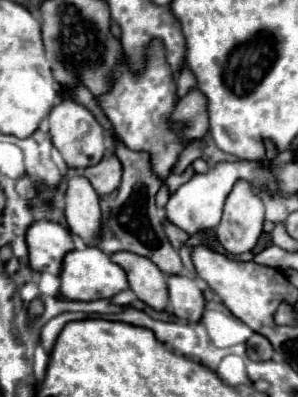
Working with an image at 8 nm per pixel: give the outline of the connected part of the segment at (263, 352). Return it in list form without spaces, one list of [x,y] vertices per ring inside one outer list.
[[[254,333],[254,335],[246,341],[246,353],[248,353],[248,357],[250,357],[252,361],[268,361],[268,359],[272,359],[274,349],[272,349],[270,341],[268,341],[264,335]]]

